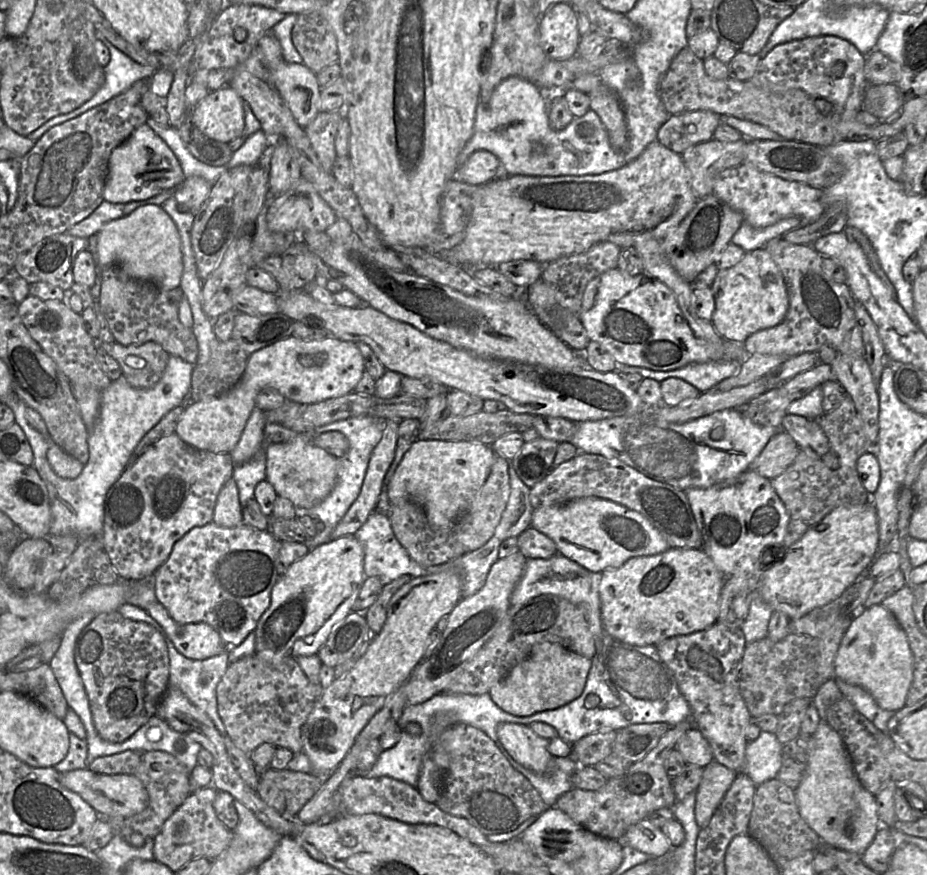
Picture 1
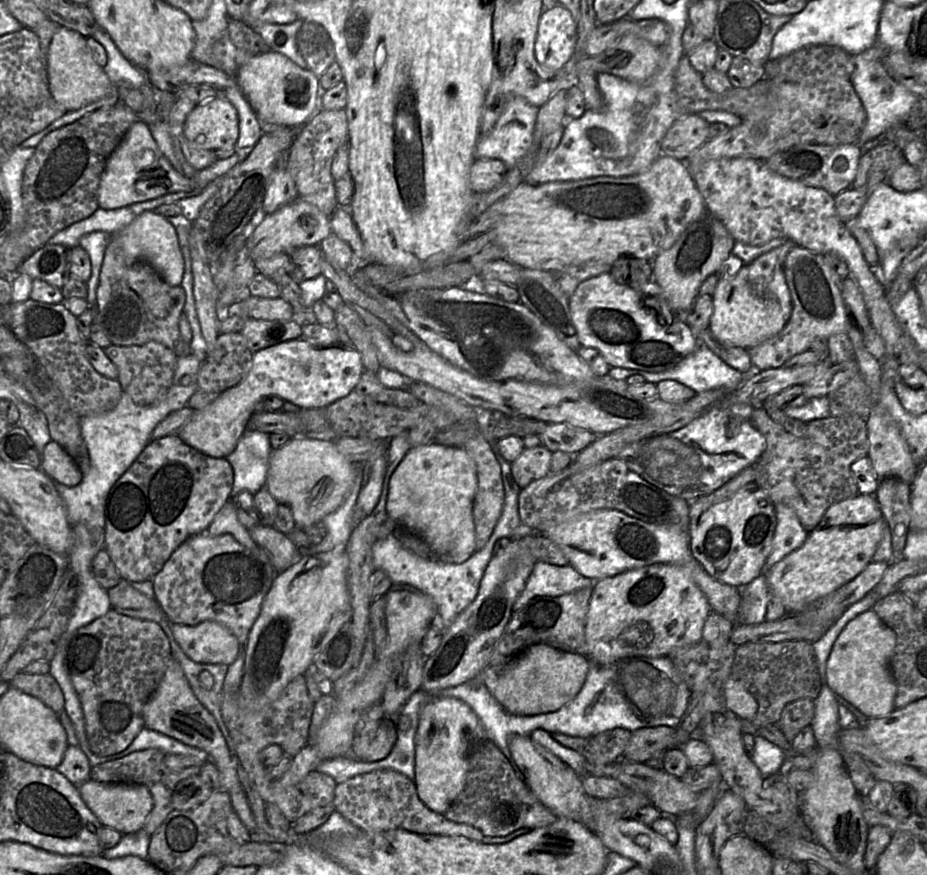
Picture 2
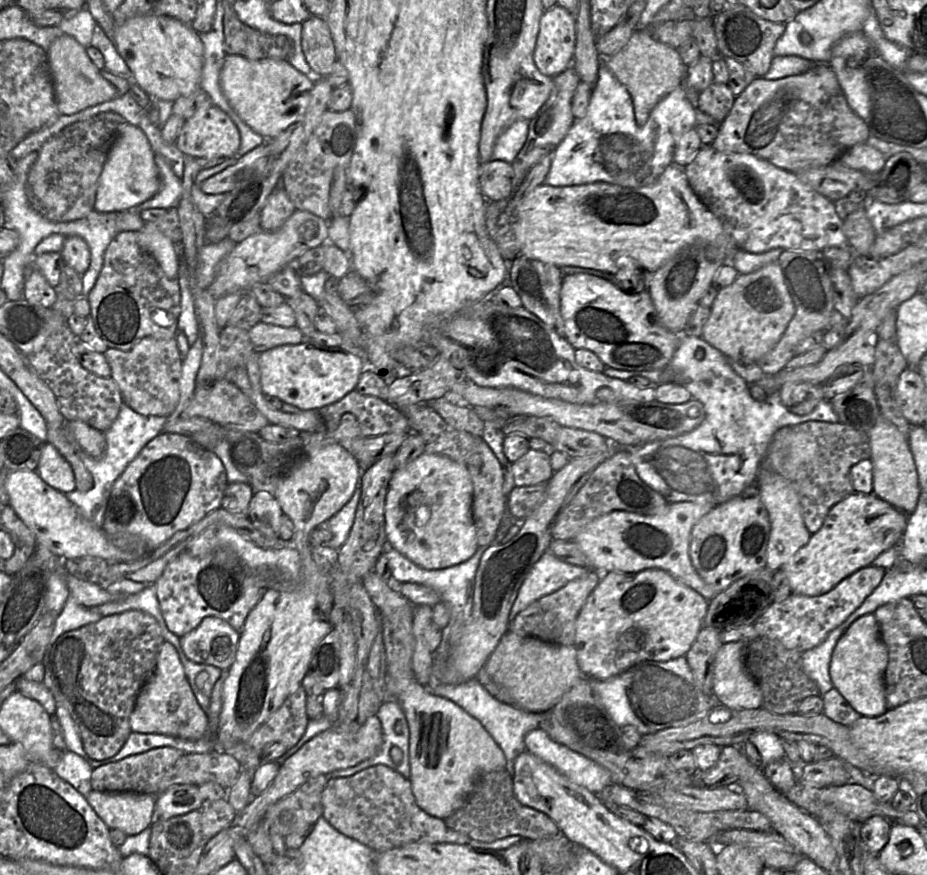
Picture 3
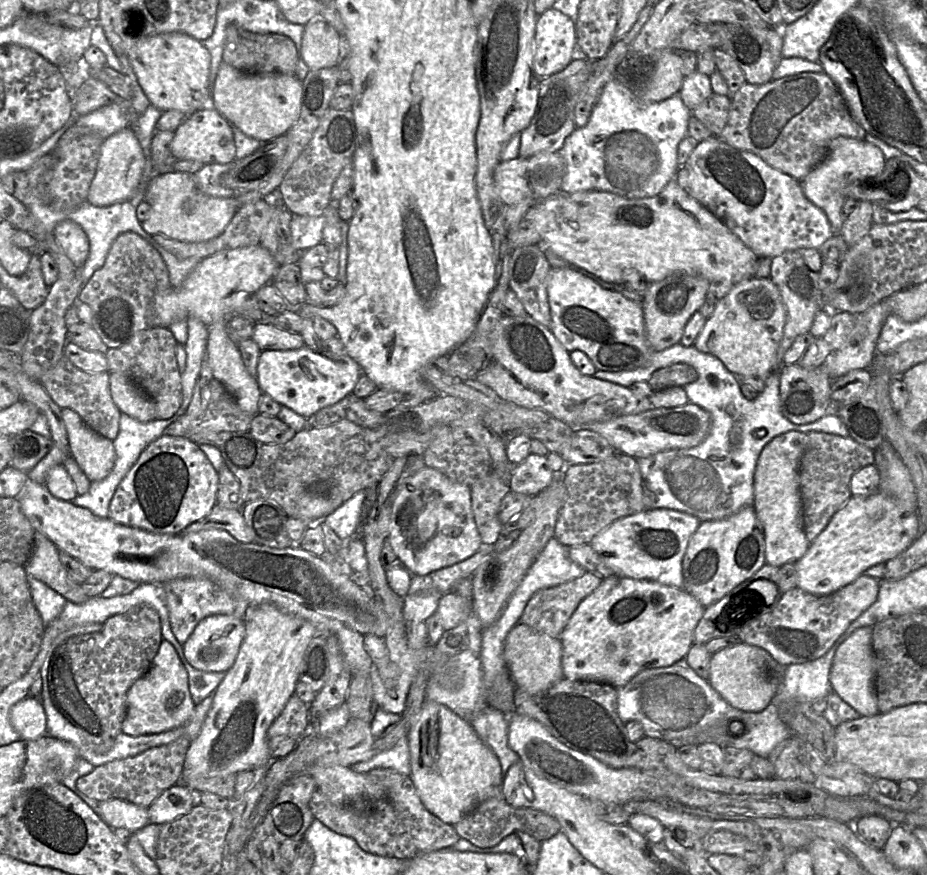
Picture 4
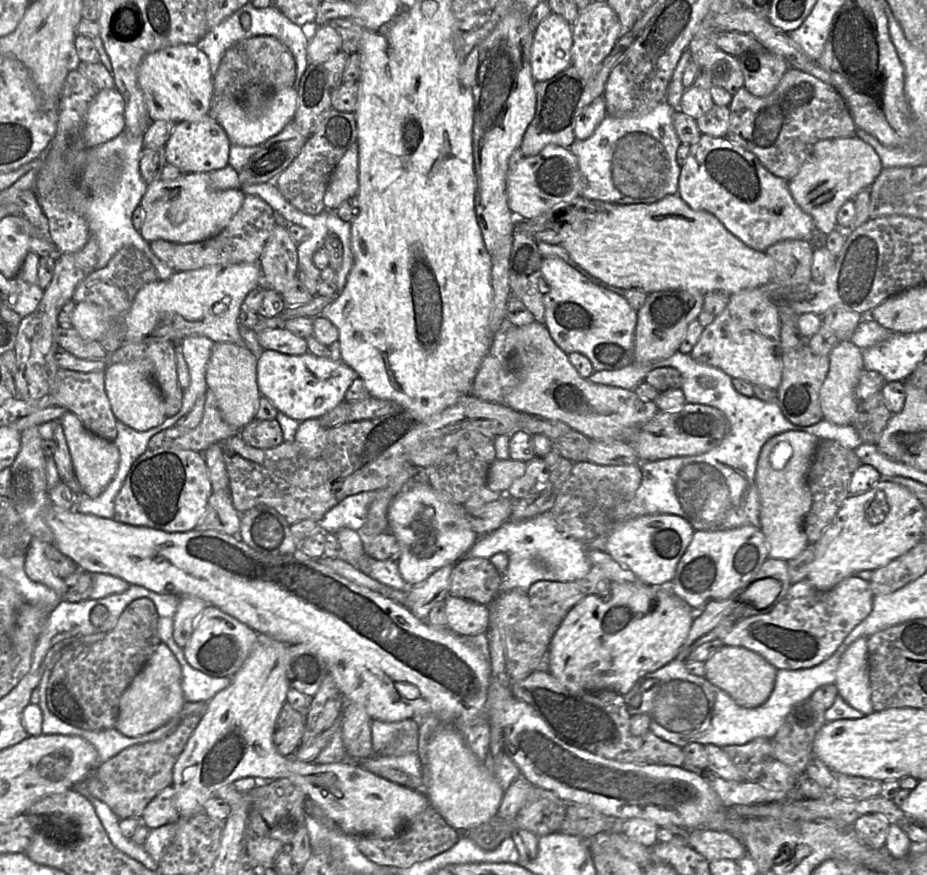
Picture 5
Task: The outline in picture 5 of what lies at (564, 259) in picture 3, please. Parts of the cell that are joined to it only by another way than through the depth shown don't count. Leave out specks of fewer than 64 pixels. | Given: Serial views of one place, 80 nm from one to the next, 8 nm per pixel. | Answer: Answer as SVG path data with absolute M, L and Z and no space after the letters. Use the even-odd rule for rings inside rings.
M678 194L668 195L652 204L631 205L613 204L580 197L564 210L555 211L565 211L565 214L561 215L558 220L564 220L567 224L560 229L560 242L553 245L563 247L575 263L584 268L594 277L618 288L628 290L636 289L643 291L646 294L666 290L686 290L698 291L705 295L713 290L724 290L732 295L746 289L766 286L775 278L774 262L766 252L760 252L748 247L741 240L731 234L715 215L706 211L695 211L691 209Z

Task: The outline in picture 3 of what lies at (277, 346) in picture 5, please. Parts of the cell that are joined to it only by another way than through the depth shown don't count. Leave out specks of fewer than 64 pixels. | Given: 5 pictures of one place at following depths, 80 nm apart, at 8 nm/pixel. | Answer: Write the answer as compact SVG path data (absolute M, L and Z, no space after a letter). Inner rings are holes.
M262 321L248 330L254 351L262 352L285 344L299 344L305 339L302 332L295 325L282 327L267 324Z

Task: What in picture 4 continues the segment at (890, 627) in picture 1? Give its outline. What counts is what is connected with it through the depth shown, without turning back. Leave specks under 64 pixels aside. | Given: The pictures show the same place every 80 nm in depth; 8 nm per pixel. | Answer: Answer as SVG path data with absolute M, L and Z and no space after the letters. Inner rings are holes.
M871 626L856 629L836 650L829 674L832 691L860 716L879 713L874 690L875 657L872 648Z

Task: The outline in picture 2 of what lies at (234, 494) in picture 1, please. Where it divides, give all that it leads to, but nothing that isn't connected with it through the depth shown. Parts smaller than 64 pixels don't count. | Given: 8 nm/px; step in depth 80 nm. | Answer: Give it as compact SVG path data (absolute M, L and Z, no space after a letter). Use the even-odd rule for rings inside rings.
M231 500L227 501L215 515L206 529L206 533L210 536L230 534L250 550L258 547L251 538L248 529L238 520L237 511Z

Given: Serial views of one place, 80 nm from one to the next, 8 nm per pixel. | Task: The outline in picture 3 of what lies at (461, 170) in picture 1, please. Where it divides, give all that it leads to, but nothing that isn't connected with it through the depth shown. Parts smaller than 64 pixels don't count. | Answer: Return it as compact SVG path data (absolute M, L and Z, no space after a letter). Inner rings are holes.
M491 160L480 165L479 186L487 201L507 200L513 193L513 167L503 160Z

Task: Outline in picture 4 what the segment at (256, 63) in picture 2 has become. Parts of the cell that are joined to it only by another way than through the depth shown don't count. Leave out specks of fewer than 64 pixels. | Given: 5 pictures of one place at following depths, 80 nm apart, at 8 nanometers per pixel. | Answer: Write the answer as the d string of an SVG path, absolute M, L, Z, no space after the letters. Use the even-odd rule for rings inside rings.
M222 61L213 89L212 107L244 134L266 142L284 135L297 121L302 103L302 82L296 75L245 73Z

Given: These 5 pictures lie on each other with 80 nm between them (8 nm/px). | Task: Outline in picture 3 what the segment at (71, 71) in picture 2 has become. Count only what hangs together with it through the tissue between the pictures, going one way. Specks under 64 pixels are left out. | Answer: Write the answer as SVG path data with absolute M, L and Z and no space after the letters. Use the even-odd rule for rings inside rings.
M70 35L55 39L47 51L58 109L70 115L116 97L115 86L102 76L88 56L87 49Z

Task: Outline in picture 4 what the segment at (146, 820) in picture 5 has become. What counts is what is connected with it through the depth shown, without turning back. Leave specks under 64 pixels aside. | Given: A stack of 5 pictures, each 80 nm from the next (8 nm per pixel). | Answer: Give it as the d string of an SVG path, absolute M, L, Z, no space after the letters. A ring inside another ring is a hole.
M182 783L163 791L148 807L149 823L162 825L187 814L202 792L194 792Z

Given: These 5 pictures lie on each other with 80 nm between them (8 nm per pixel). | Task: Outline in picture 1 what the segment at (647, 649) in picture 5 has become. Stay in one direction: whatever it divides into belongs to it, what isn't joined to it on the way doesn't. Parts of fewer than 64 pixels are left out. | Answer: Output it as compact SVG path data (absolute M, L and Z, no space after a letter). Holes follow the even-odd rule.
M669 548L657 555L631 558L621 567L602 574L599 595L603 627L613 638L639 647L656 646L671 637L703 631L718 620L725 580L725 575L702 549Z

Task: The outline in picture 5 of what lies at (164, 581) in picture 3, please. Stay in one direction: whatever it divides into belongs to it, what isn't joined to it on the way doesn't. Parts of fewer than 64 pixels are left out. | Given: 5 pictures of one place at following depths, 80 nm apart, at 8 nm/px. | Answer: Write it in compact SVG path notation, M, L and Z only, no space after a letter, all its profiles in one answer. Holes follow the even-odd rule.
M198 597L180 598L173 623L173 638L180 648L187 644L196 621L207 606L208 604Z

